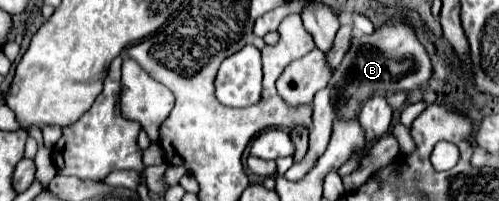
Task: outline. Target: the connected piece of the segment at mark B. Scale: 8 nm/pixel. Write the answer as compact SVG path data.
M384 25L382 29L376 29L374 35L354 35L350 39L350 49L342 63L334 69L332 79L328 81L328 87L316 93L314 97L314 113L312 113L312 127L310 127L310 151L300 163L294 163L284 177L296 179L302 177L316 159L326 151L332 125L336 119L352 119L356 113L360 113L362 105L376 93L392 93L392 91L414 91L418 87L424 87L432 75L432 65L428 59L426 49L416 39L410 25Z

